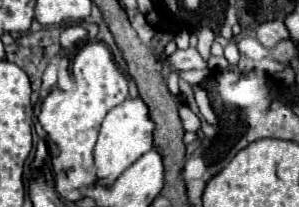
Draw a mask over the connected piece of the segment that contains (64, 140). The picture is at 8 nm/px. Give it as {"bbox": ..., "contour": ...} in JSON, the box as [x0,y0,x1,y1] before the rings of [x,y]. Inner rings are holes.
{"bbox":[45,41,129,189],"contour":[[[89,41],[73,55],[73,79],[75,79],[77,91],[71,93],[71,99],[59,111],[59,119],[51,121],[51,125],[45,127],[45,131],[49,131],[51,139],[61,149],[61,157],[67,157],[69,161],[79,161],[87,169],[86,171],[79,167],[66,167],[69,189],[81,189],[83,186],[97,184],[93,173],[93,145],[97,141],[97,133],[99,133],[103,117],[115,105],[121,105],[127,99],[129,85],[125,75],[117,71],[117,67],[113,65],[111,51],[101,41]]]}

